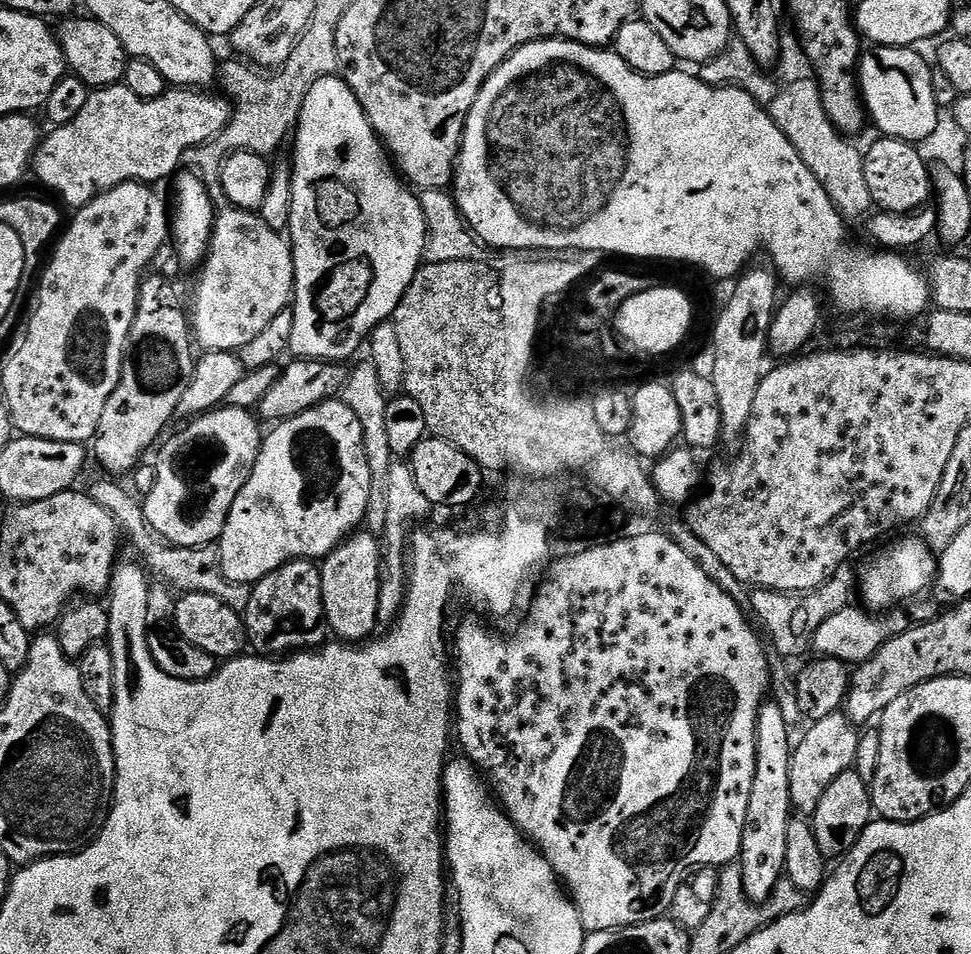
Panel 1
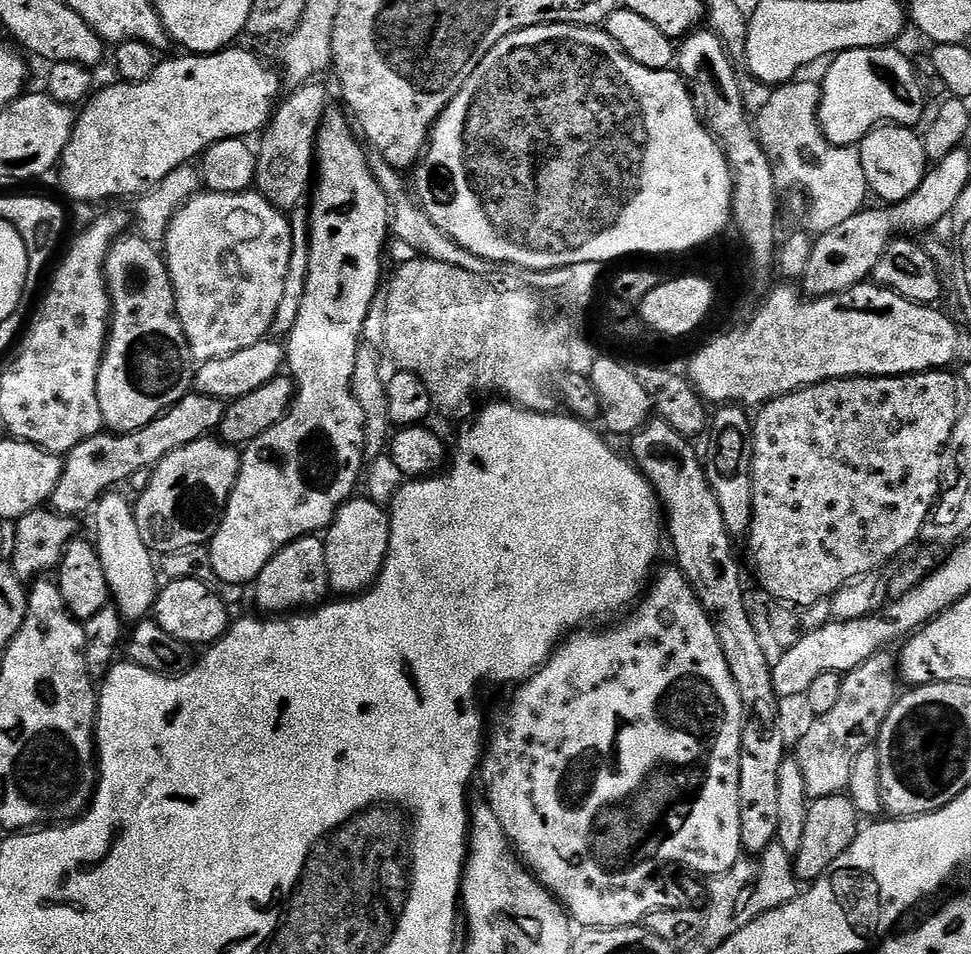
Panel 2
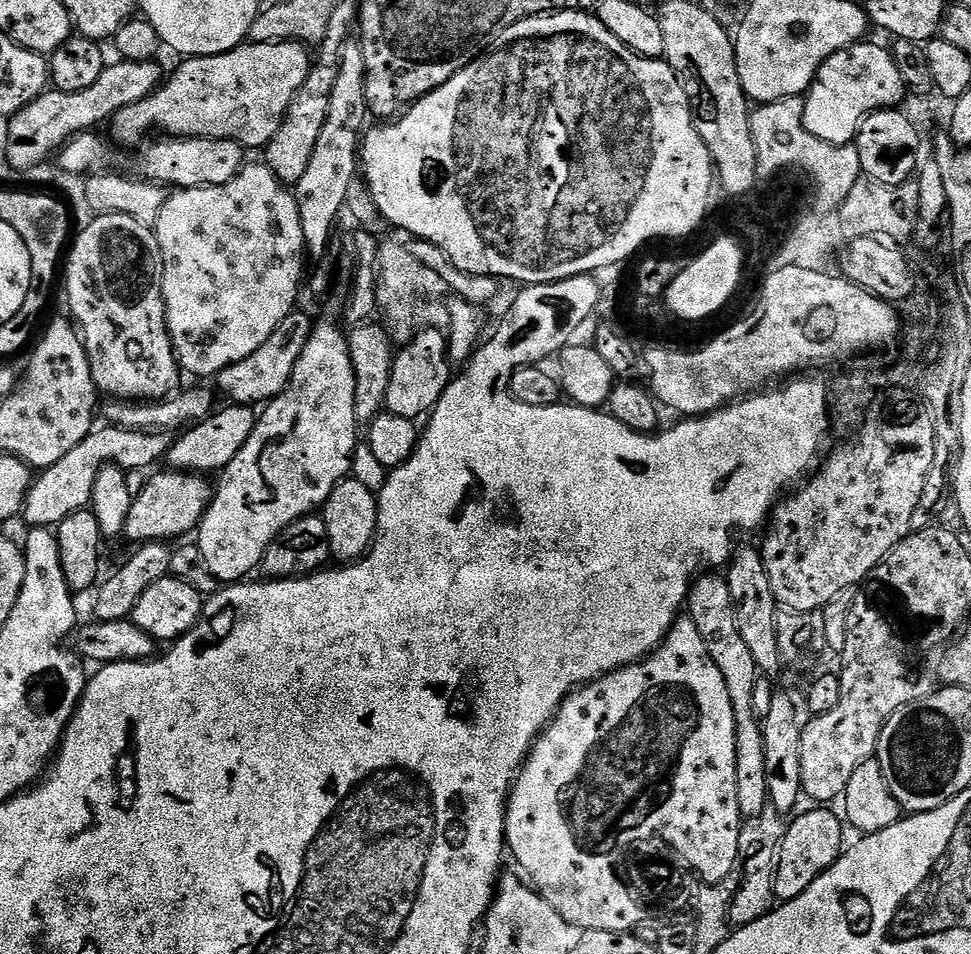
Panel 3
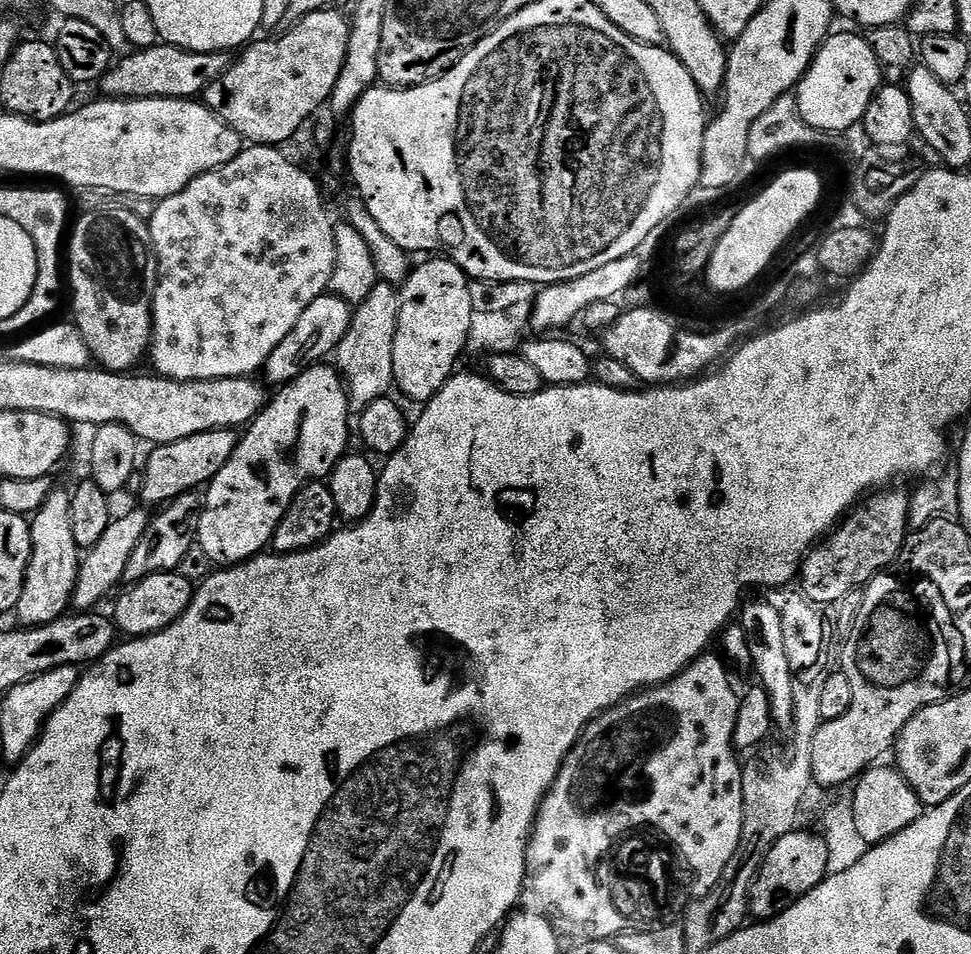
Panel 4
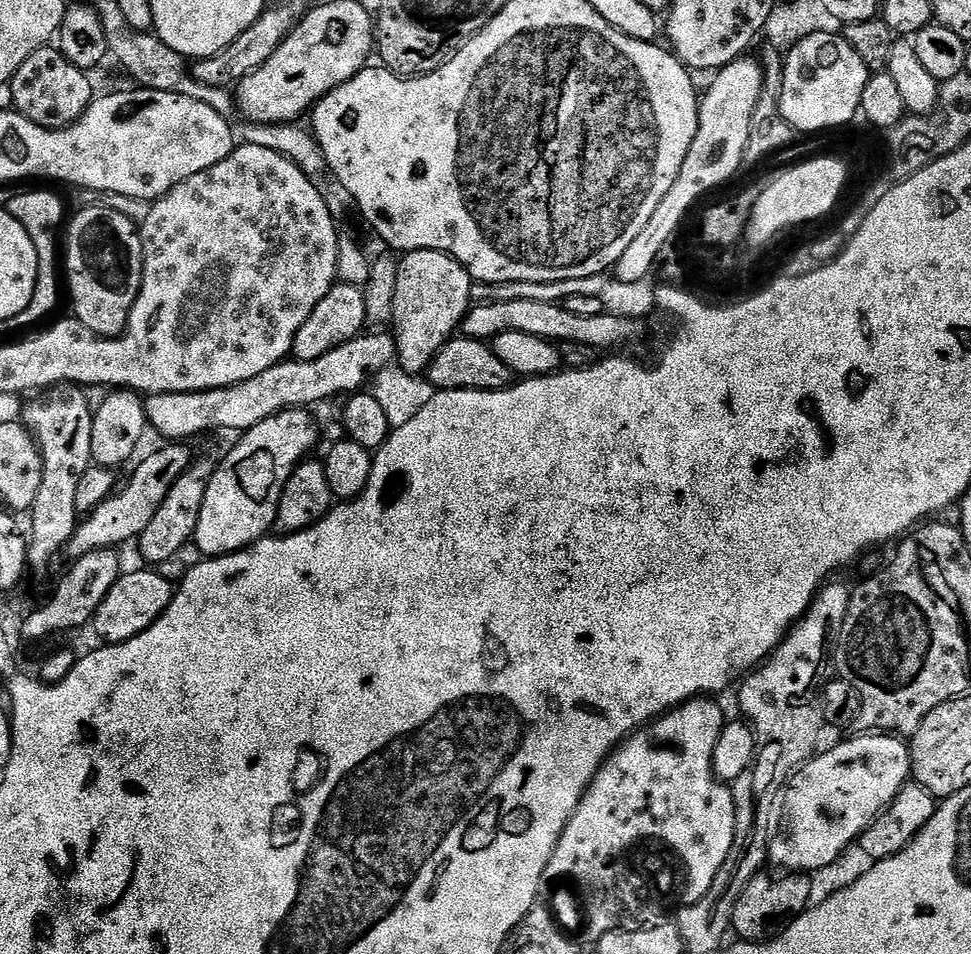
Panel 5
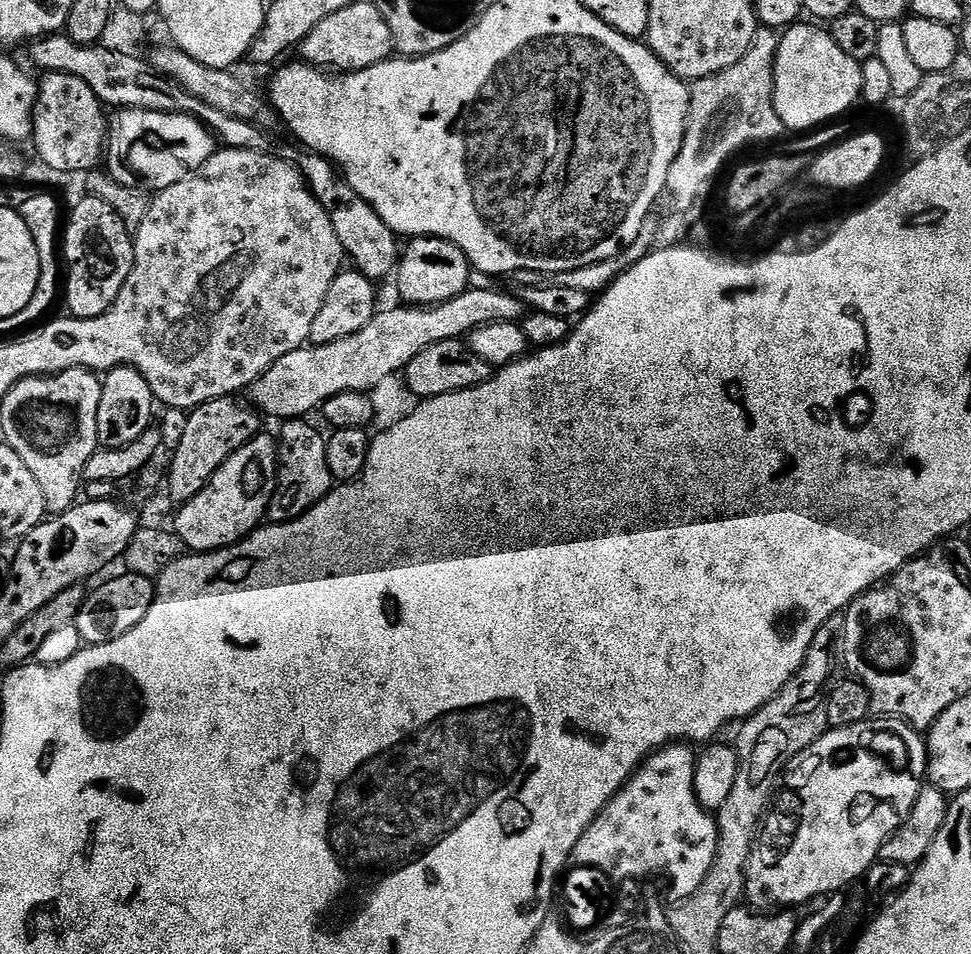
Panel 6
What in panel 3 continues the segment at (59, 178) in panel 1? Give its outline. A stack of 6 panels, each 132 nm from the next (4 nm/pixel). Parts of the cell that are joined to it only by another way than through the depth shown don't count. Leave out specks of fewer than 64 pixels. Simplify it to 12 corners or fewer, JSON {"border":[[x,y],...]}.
{"border":[[295,40],[179,61],[113,116],[151,132],[263,149],[306,82]]}

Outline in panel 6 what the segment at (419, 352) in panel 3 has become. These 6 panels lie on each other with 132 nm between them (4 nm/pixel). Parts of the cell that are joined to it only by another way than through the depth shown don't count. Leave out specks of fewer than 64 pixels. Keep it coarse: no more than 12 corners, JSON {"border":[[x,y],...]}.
{"border":[[417,236],[394,273],[405,305],[430,308],[468,291],[458,246]]}

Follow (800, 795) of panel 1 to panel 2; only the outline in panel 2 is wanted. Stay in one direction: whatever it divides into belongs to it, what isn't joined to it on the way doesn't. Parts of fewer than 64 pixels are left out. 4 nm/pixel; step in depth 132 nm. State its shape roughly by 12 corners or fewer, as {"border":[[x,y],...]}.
{"border":[[881,650],[794,749],[809,801],[841,795],[898,699]]}

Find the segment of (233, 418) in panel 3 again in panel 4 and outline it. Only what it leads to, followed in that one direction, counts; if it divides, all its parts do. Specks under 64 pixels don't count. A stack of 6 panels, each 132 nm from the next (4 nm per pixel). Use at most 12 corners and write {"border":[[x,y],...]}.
{"border":[[231,428],[153,447],[139,499],[196,492],[230,462]]}

